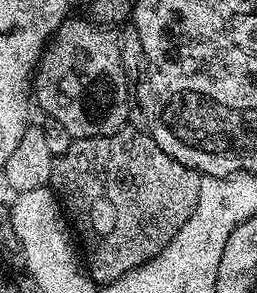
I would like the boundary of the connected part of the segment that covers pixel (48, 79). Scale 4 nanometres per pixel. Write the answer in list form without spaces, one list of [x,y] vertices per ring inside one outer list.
[[[69,16],[44,47],[34,71],[34,102],[66,128],[73,140],[101,138],[125,129],[130,83],[123,70],[121,39],[115,29],[97,26],[91,17]]]

